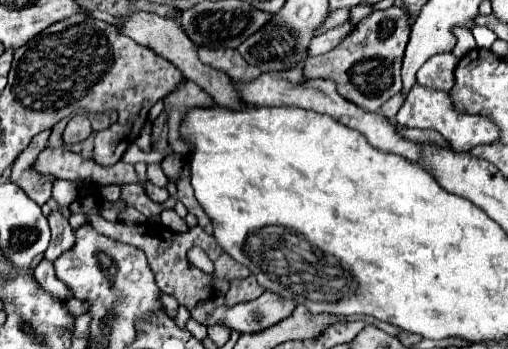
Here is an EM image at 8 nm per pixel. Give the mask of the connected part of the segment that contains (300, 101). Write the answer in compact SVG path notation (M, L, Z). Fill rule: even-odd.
M261 74L257 80L253 80L249 84L235 84L235 88L239 90L241 98L251 106L271 106L271 108L295 106L295 108L305 108L305 110L313 110L313 112L319 112L319 114L327 114L327 116L335 118L337 122L341 122L343 126L351 126L353 130L361 132L369 140L369 144L379 148L379 150L395 152L395 154L407 158L409 162L421 162L421 158L423 158L421 146L417 142L411 142L411 140L403 138L401 132L397 130L397 126L391 120L387 120L381 112L367 112L367 110L355 106L353 102L347 102L345 98L341 98L337 94L337 88L335 88L333 80L323 80L323 78L319 80L317 78L315 82L293 84L293 82L275 78L273 74Z

